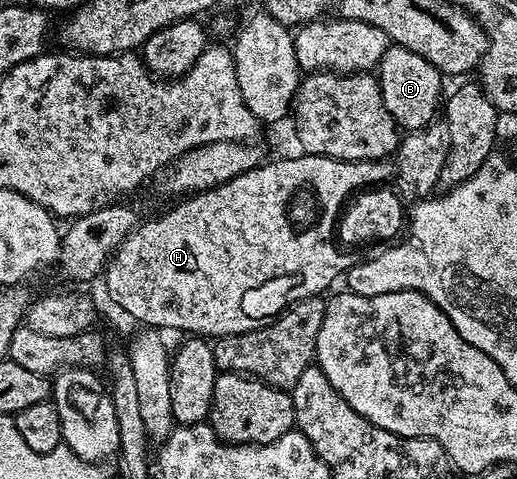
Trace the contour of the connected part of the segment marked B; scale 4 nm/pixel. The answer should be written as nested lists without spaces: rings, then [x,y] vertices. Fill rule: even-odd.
[[[388,46],[387,52],[379,62],[377,78],[381,97],[385,101],[385,109],[389,109],[396,124],[404,132],[427,127],[436,118],[435,110],[438,107],[440,110],[441,100],[445,95],[445,90],[443,91],[445,79],[438,69],[429,65],[429,61],[425,61],[425,57],[417,57],[417,53],[404,47]]]

